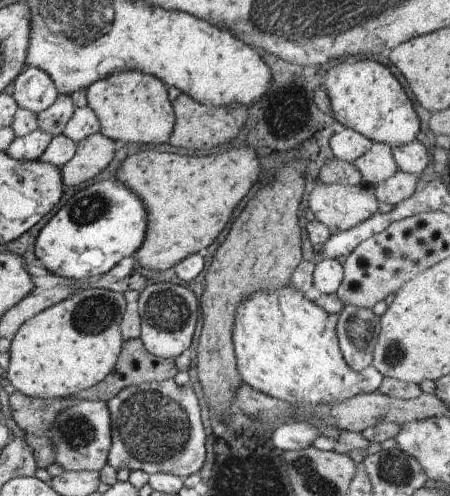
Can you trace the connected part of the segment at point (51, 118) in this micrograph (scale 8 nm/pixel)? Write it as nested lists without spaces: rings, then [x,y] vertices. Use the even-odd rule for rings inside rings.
[[[57,95],[55,102],[47,110],[38,114],[38,128],[48,132],[53,137],[61,135],[76,107],[70,95]]]

